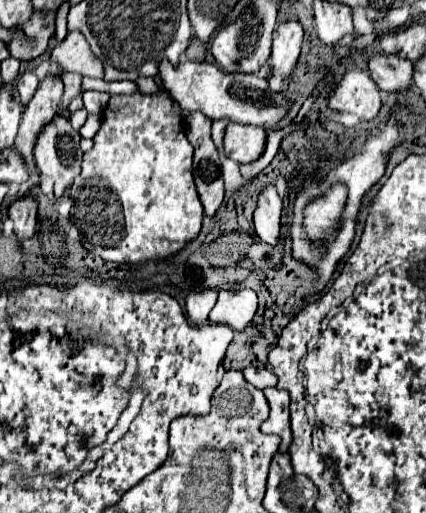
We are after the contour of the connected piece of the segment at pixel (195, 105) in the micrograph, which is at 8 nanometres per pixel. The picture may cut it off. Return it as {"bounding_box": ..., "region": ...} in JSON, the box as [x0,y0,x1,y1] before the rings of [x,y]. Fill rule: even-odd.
{"bounding_box":[159,61,291,129],"region":[[[169,61],[159,65],[159,75],[163,79],[165,89],[169,89],[171,97],[189,113],[201,111],[209,119],[229,119],[241,125],[255,125],[273,129],[277,127],[285,115],[291,111],[291,101],[285,99],[283,93],[275,93],[269,89],[269,79],[259,75],[243,75],[243,73],[225,73],[209,63],[193,63],[181,61],[179,67],[173,67]]]}

